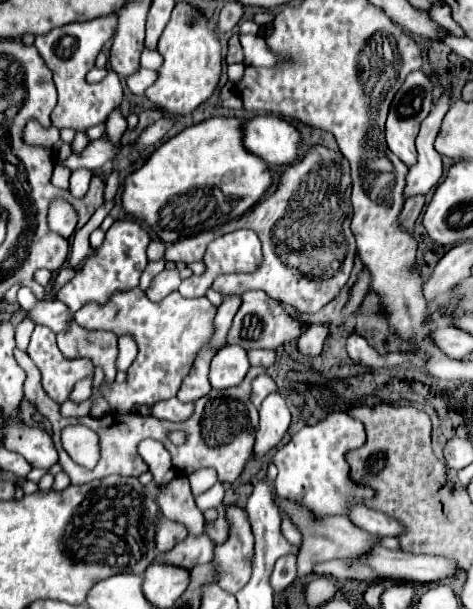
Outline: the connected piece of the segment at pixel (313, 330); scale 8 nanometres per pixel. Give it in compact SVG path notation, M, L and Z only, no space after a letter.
M311 326L297 342L301 354L305 356L317 356L323 350L323 342L327 336L327 328L325 326Z

